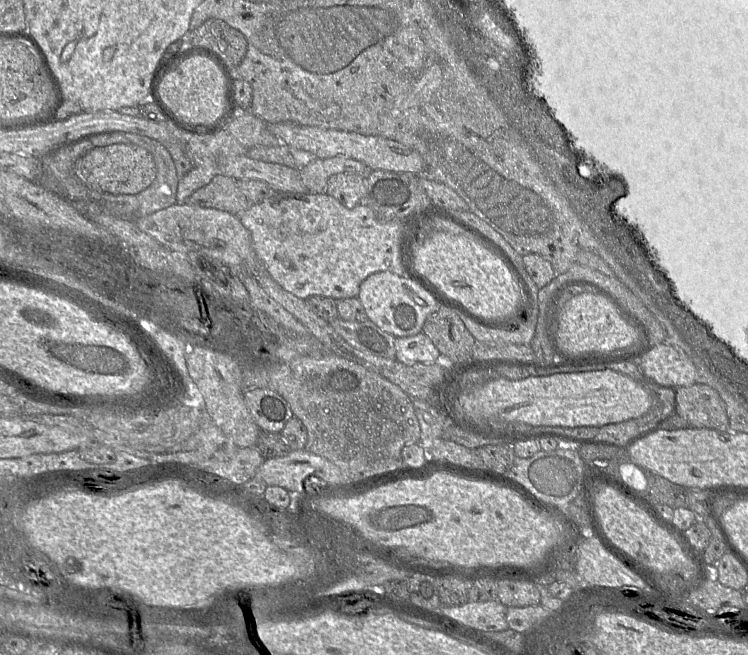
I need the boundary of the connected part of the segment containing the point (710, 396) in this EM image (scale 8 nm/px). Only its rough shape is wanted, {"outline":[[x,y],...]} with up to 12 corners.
{"outline":[[694,383],[676,389],[675,414],[689,427],[729,431],[718,392]]}

